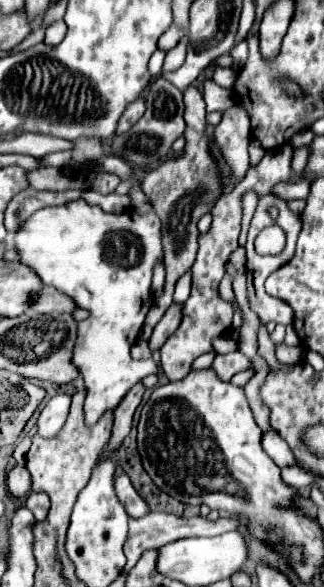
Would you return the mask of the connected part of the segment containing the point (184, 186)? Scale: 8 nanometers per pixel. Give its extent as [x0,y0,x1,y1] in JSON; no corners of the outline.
[143,86,221,326]

